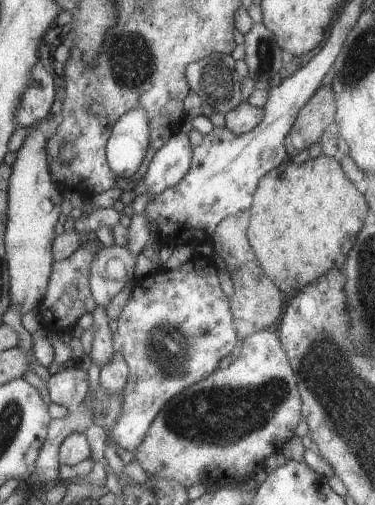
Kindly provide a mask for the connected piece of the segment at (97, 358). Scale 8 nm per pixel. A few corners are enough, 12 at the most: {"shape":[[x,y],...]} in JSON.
{"shape":[[106,308],[92,311],[92,362],[105,366],[115,352]]}

